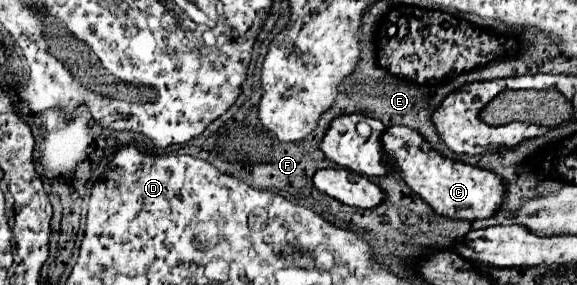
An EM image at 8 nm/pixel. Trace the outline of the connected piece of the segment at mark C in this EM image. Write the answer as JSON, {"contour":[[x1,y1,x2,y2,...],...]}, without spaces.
{"contour":[[390,126,382,136,382,144,396,174,402,176,406,184,418,196,422,196,422,200,426,200,436,214,446,218,476,220,490,218,502,208,506,182,498,174,446,158,444,154,436,152,420,132,406,126]]}

